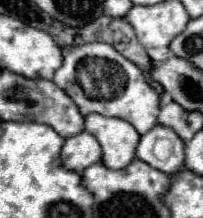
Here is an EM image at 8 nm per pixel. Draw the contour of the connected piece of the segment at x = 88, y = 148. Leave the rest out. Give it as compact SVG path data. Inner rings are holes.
M81 132L67 138L61 148L63 166L77 174L81 174L89 164L95 164L99 160L101 160L99 142L89 132Z

